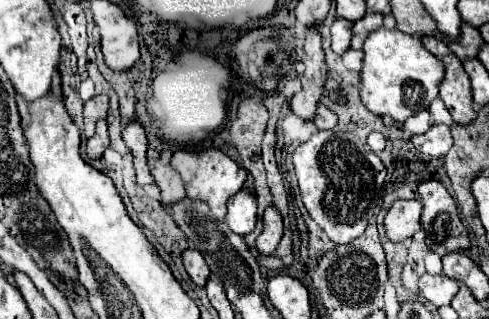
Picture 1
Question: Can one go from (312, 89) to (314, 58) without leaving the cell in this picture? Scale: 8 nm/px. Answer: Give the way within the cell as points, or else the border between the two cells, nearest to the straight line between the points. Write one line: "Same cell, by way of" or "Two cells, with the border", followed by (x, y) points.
Same cell, by way of (316, 74)

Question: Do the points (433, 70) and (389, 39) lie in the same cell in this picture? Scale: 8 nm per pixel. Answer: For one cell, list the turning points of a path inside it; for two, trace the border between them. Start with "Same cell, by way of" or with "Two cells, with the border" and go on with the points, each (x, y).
Same cell, by way of (429, 66), (403, 51)

